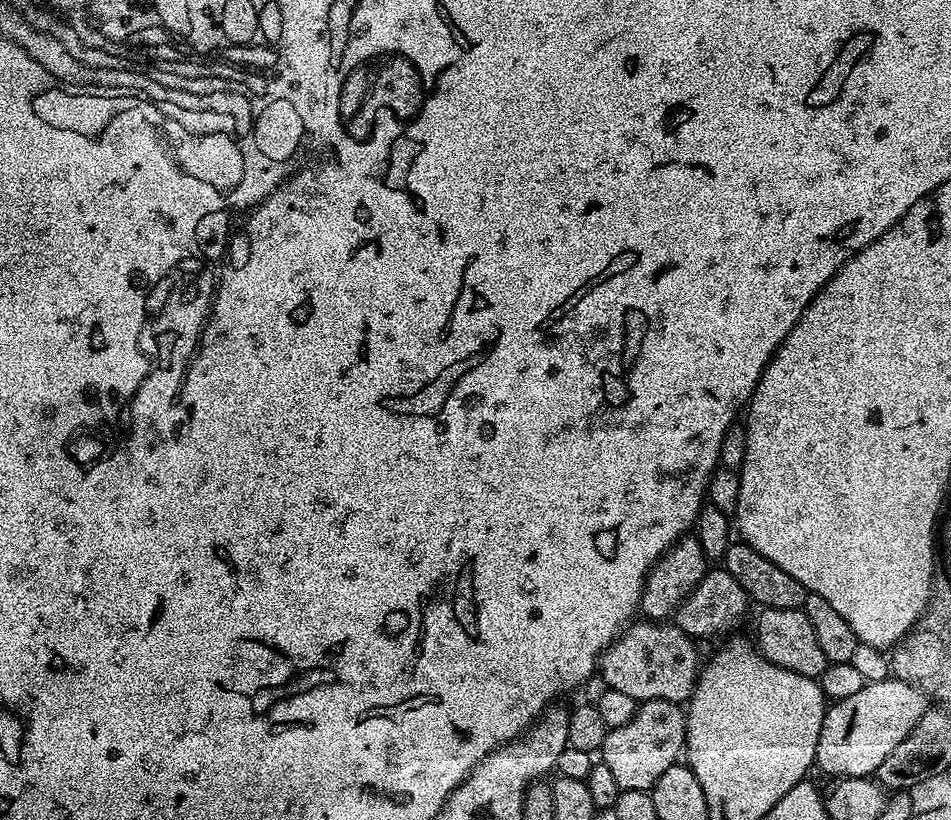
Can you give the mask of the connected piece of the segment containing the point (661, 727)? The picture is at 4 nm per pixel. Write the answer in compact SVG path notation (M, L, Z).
M646 700L637 707L626 726L610 728L604 739L602 763L610 766L620 789L649 791L656 780L681 759L688 739L685 709L669 700Z

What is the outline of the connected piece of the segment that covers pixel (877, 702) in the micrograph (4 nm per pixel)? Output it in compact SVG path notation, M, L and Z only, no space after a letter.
M897 678L865 683L858 694L835 701L825 711L815 767L821 768L828 778L871 777L886 762L894 746L920 728L922 714L929 707L923 692Z

